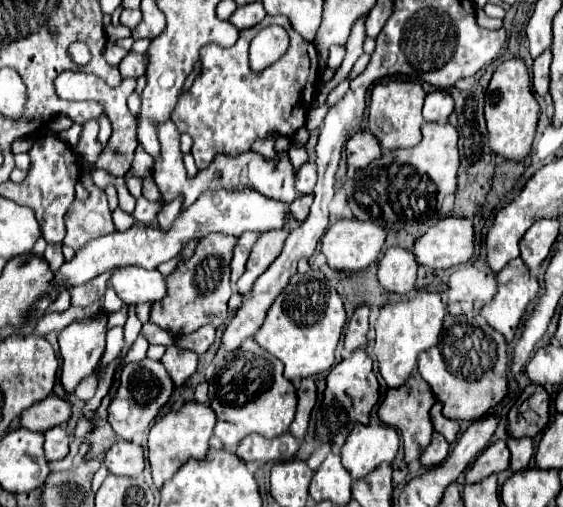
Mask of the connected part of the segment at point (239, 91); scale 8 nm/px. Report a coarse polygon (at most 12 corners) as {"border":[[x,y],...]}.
{"border":[[290,28],[262,74],[248,46],[206,44],[171,120],[194,138],[200,170],[270,134],[304,126],[294,110],[318,86],[318,54]]}

